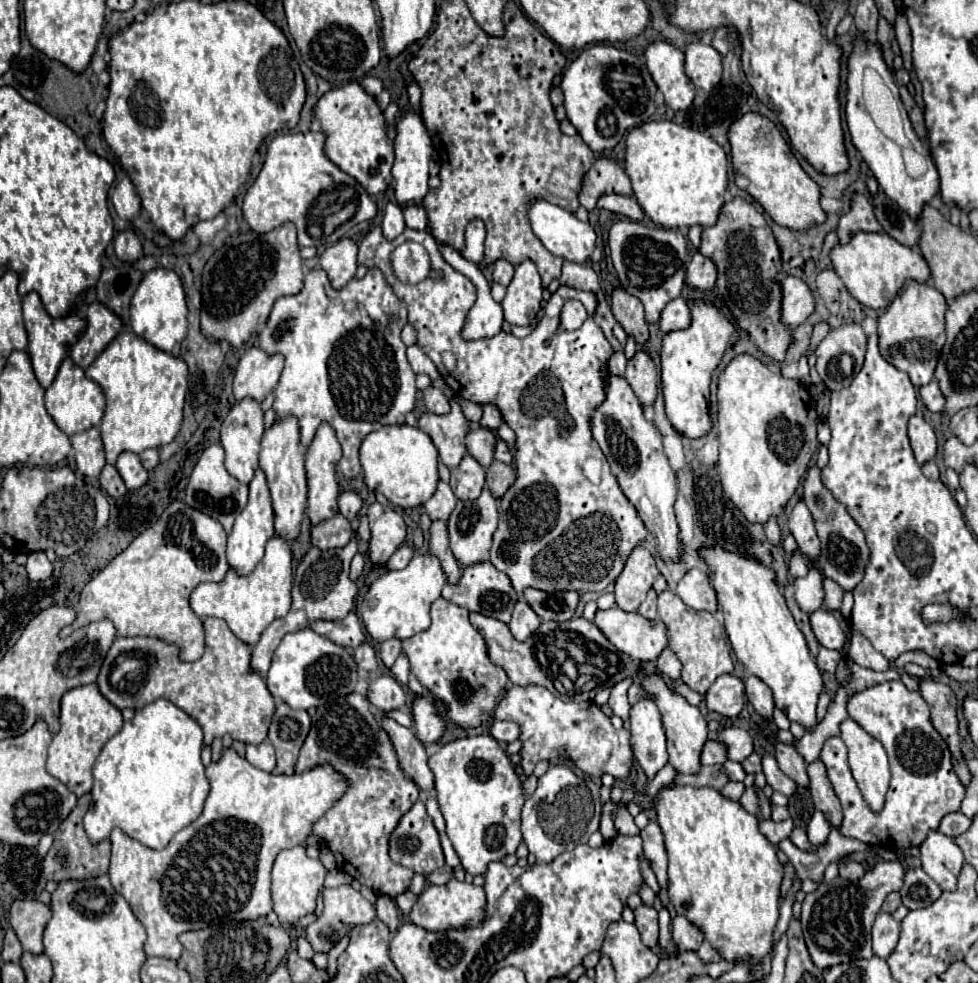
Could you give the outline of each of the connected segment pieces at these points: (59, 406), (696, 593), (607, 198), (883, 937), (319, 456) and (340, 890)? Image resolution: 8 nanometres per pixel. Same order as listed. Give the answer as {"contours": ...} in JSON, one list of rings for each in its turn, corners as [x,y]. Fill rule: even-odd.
{"contours":[[[[64,358],[64,362],[60,364],[58,376],[54,378],[54,382],[50,384],[50,388],[46,388],[46,410],[48,414],[54,418],[54,422],[68,434],[76,434],[76,432],[84,432],[92,426],[100,426],[104,410],[106,410],[106,398],[102,388],[90,380],[84,374],[84,368],[76,366],[72,362],[72,358]]],[[[692,568],[684,574],[684,578],[678,582],[676,590],[674,590],[690,608],[696,610],[706,610],[716,614],[718,612],[718,600],[716,594],[708,582],[708,574]]],[[[604,194],[598,200],[598,208],[606,208],[610,212],[628,216],[630,220],[642,220],[644,212],[638,206],[638,202],[632,196],[622,196],[622,194]]],[[[880,912],[876,916],[874,928],[872,928],[874,954],[880,956],[880,958],[886,958],[894,950],[894,946],[898,942],[898,936],[900,936],[900,924],[892,918],[892,914]]],[[[322,422],[314,434],[312,444],[306,450],[306,474],[308,474],[308,516],[312,524],[324,522],[334,516],[334,510],[338,510],[338,478],[336,478],[336,464],[342,456],[340,442],[336,438],[336,432],[328,422]]],[[[338,886],[338,888],[326,888],[324,890],[324,910],[320,918],[306,928],[306,938],[312,944],[316,952],[328,952],[350,928],[356,924],[368,924],[376,918],[374,906],[352,886]]]]}

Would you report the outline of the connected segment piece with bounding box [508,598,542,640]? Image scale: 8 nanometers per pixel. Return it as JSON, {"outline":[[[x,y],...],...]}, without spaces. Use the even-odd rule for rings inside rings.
{"outline":[[[518,598],[516,608],[512,612],[512,620],[508,624],[514,638],[516,640],[526,640],[532,632],[536,632],[540,622],[542,622],[540,616],[536,616],[536,612],[532,612],[532,608],[528,608],[528,602],[524,598]]]}

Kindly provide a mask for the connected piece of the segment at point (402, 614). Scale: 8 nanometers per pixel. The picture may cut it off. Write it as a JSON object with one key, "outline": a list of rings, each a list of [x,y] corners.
{"outline":[[[416,554],[410,564],[402,570],[390,570],[380,576],[368,590],[362,602],[362,620],[368,634],[382,642],[390,636],[406,640],[416,632],[422,632],[430,624],[430,604],[440,598],[442,586],[446,584],[446,574],[440,560],[434,554]]]}

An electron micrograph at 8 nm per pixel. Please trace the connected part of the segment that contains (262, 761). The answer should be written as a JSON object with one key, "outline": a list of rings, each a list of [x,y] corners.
{"outline":[[[264,740],[262,744],[246,744],[246,760],[260,770],[274,772],[276,766],[274,746],[268,740]]]}

